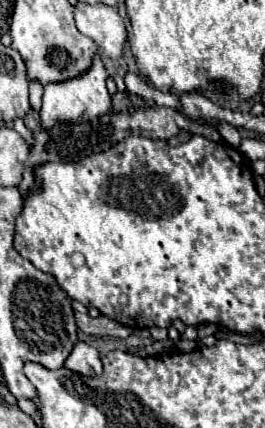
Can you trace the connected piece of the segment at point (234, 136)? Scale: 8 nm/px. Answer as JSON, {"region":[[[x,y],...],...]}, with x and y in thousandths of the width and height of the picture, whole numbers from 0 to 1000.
{"region":[[[826,287],[811,301],[842,315],[842,325],[849,325],[872,343],[894,348],[894,343],[909,339],[909,315],[902,315],[902,306],[894,306],[887,297],[872,297],[864,287]]]}

